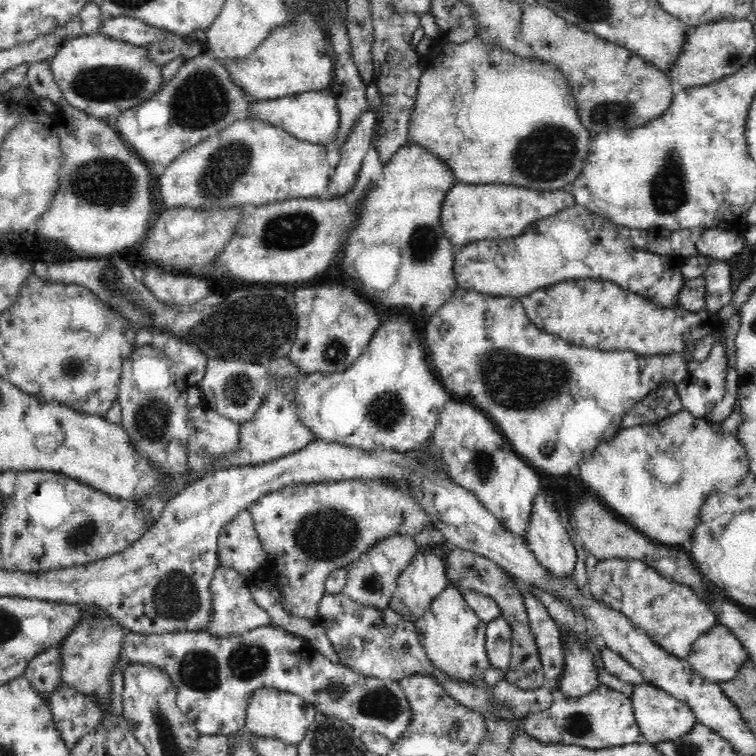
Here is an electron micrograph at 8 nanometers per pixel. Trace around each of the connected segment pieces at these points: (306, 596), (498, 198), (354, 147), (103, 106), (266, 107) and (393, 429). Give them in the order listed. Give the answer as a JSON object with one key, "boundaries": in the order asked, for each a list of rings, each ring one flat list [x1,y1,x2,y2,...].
{"boundaries":[[[382,478,285,486,278,491,262,495,248,509,263,549,268,553,268,565,275,572,278,582,282,583,282,606,290,615,315,622,318,621,318,606,325,595,327,578,333,570,347,568,384,538,413,538,432,524,430,515,426,514,422,505,414,499,406,483]],[[456,182,449,190,440,212,445,237,454,248,489,238,518,236,529,224,576,205,574,195,564,190,536,191,512,184,470,184]],[[364,111,360,114,360,120,355,122,353,131,348,133,342,143,339,163,335,166,333,175,329,177,327,195,343,196,355,186,362,159,368,149,374,146,374,124,376,116,373,111]],[[102,31,69,39,51,60,51,71,70,105,92,117,120,117,124,110,140,106,162,90,162,67,150,61,145,46,113,39]],[[331,90,302,92,282,98,252,101,248,111,250,111,250,118,258,118,260,121,266,121,271,125,280,127,298,140,325,147,336,138,336,132,340,128,338,101]],[[392,311,386,320,383,318,368,348,356,358,350,368,335,373,303,373,294,380,296,415,314,433,315,439,371,452,408,453,410,450,419,449,432,436,439,414,450,399,450,393,430,372,426,360,408,360,406,350,412,338,414,328,410,320,400,311]]]}

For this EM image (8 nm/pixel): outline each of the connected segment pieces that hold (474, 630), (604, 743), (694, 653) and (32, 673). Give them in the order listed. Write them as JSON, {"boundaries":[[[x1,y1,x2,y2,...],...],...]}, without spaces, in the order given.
{"boundaries":[[[448,584,415,625,418,640,438,669,458,681,484,685,482,673,491,667,485,647,487,623,468,607,459,588]],[[604,683,582,698,566,698,554,690,552,704,542,712,524,716,520,725,542,744,575,744,589,749,636,743,641,735,631,698]],[[716,624,696,639,687,658,696,674,721,684,738,676,749,654,730,629]],[[61,644,48,648,46,652,32,658,24,672,24,677,44,697,46,704,49,704,48,700,51,694,59,687,59,684,64,683,60,674,60,651]]]}

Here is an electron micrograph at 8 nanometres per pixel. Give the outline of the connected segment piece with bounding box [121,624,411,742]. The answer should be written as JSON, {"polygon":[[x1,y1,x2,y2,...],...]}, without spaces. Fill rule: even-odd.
{"polygon":[[271,624,248,630,238,636,212,636,207,631,162,634,130,631,122,640,121,656,130,664,151,664,168,673,173,682,178,708,201,735,223,734,228,737,244,729,251,694,261,688,275,688,301,696,317,712,347,722,358,733,377,732,392,742,396,742,410,724,411,710,399,681,364,676,342,663,334,663,305,638]]}

